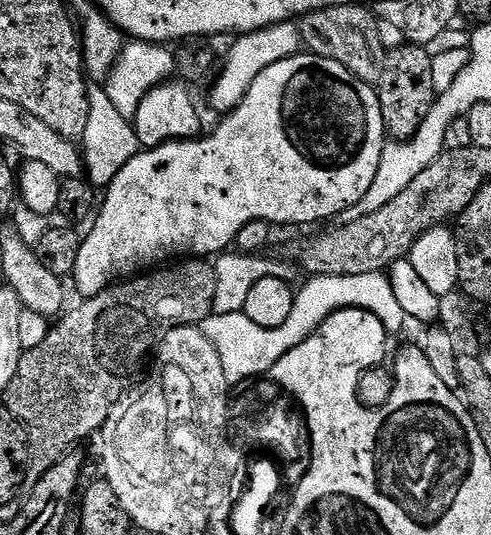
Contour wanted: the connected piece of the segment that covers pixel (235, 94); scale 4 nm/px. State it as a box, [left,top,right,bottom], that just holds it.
[211,21,304,115]

